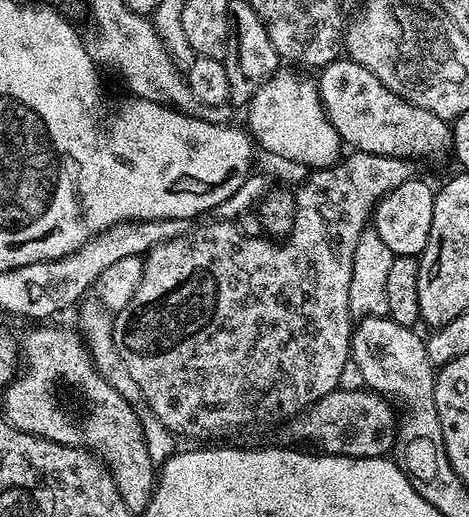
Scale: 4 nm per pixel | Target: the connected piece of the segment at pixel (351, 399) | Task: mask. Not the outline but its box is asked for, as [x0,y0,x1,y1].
[283,388,395,458]

